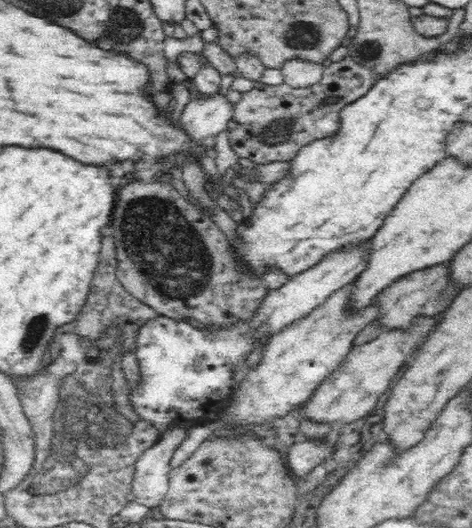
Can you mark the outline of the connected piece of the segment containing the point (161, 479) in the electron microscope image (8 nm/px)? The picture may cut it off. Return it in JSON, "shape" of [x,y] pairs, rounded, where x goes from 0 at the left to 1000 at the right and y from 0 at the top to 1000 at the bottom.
{"shape":[[[364,811],[339,820],[337,833],[290,864],[282,877],[280,930],[284,949],[322,964],[337,960],[362,919],[369,890],[360,873],[373,850],[398,831],[390,811]]]}

